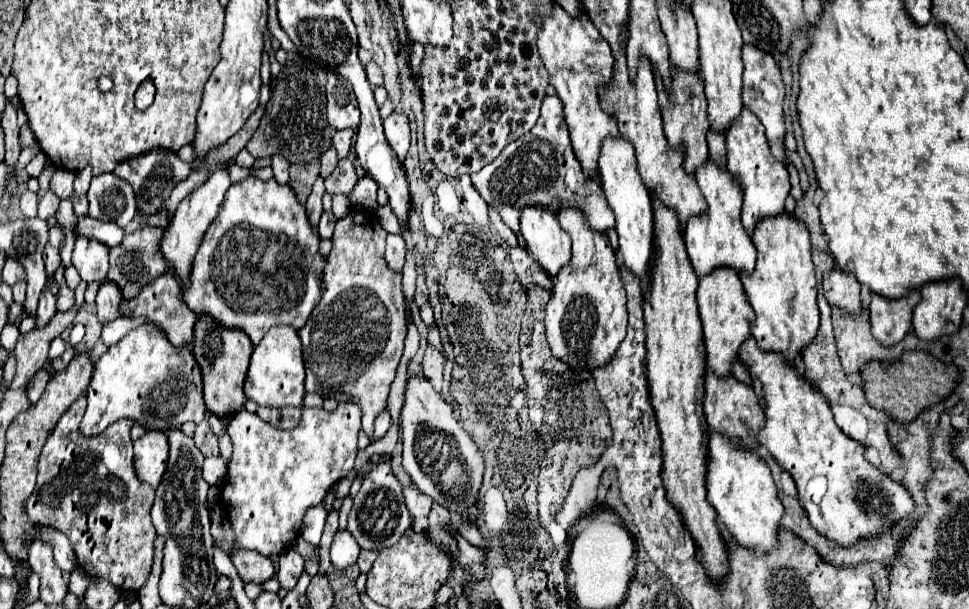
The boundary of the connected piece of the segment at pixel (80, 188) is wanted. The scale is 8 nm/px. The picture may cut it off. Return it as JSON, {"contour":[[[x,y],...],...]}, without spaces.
{"contour":[[[90,169],[78,171],[76,173],[76,181],[74,181],[74,195],[86,195],[88,187],[90,187],[90,179],[92,179]]]}

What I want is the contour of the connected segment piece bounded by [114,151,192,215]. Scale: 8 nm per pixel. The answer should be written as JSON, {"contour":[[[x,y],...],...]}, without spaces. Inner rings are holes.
{"contour":[[[148,151],[146,155],[138,155],[138,159],[126,159],[128,163],[118,163],[114,169],[116,177],[122,177],[128,181],[136,193],[136,205],[142,213],[154,213],[160,209],[160,205],[170,197],[172,189],[190,175],[190,165],[184,163],[178,153],[174,151]]]}

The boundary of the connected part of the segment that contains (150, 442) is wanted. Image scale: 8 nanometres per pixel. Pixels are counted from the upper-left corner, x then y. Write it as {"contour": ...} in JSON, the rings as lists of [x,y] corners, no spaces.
{"contour":[[[146,431],[134,441],[134,469],[142,483],[158,487],[168,461],[168,439],[162,431]]]}

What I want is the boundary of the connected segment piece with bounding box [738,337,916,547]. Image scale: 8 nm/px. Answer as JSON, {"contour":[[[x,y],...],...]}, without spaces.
{"contour":[[[754,337],[740,347],[738,355],[750,367],[752,377],[762,383],[764,391],[762,407],[766,411],[766,425],[758,439],[796,481],[798,499],[820,535],[840,547],[852,547],[860,541],[880,537],[898,521],[914,515],[916,503],[906,487],[866,461],[866,447],[836,427],[828,401],[820,393],[814,393],[806,379],[798,379],[794,367],[786,365],[782,355],[762,353]]]}

